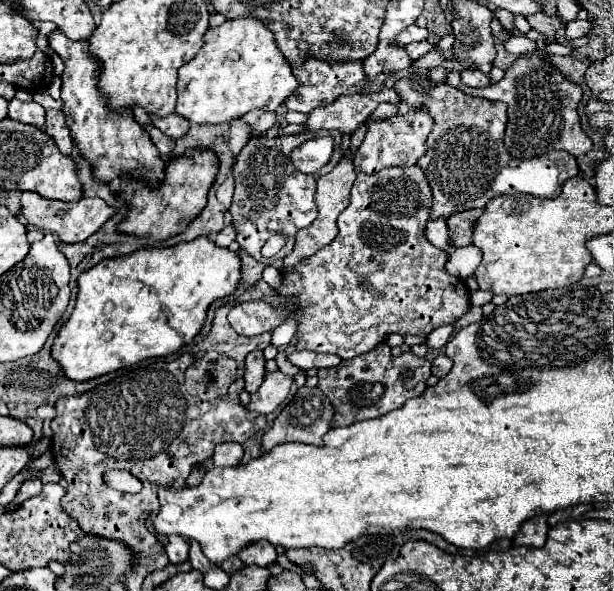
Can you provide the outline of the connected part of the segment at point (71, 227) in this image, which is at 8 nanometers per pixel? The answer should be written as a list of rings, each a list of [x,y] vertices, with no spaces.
[[[23,193],[21,195],[21,207],[23,207],[23,215],[27,217],[29,223],[33,223],[39,229],[57,233],[63,243],[79,243],[79,241],[85,241],[97,229],[101,229],[101,225],[107,219],[111,219],[117,213],[117,209],[113,209],[111,205],[107,205],[99,197],[93,197],[93,199],[83,197],[83,199],[75,201],[75,203],[63,203],[63,201],[45,199],[39,193]]]

